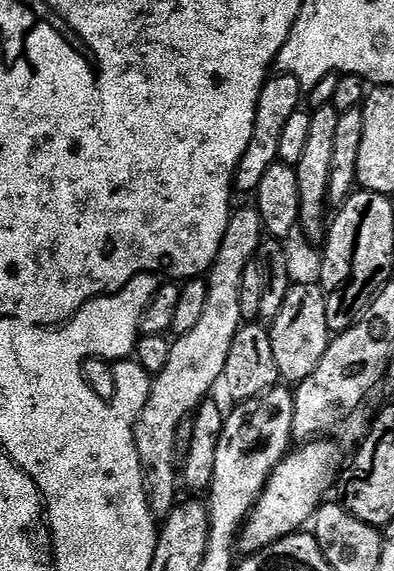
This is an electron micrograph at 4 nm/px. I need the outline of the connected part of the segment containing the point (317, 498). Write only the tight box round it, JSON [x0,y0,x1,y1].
[238,441,336,552]

